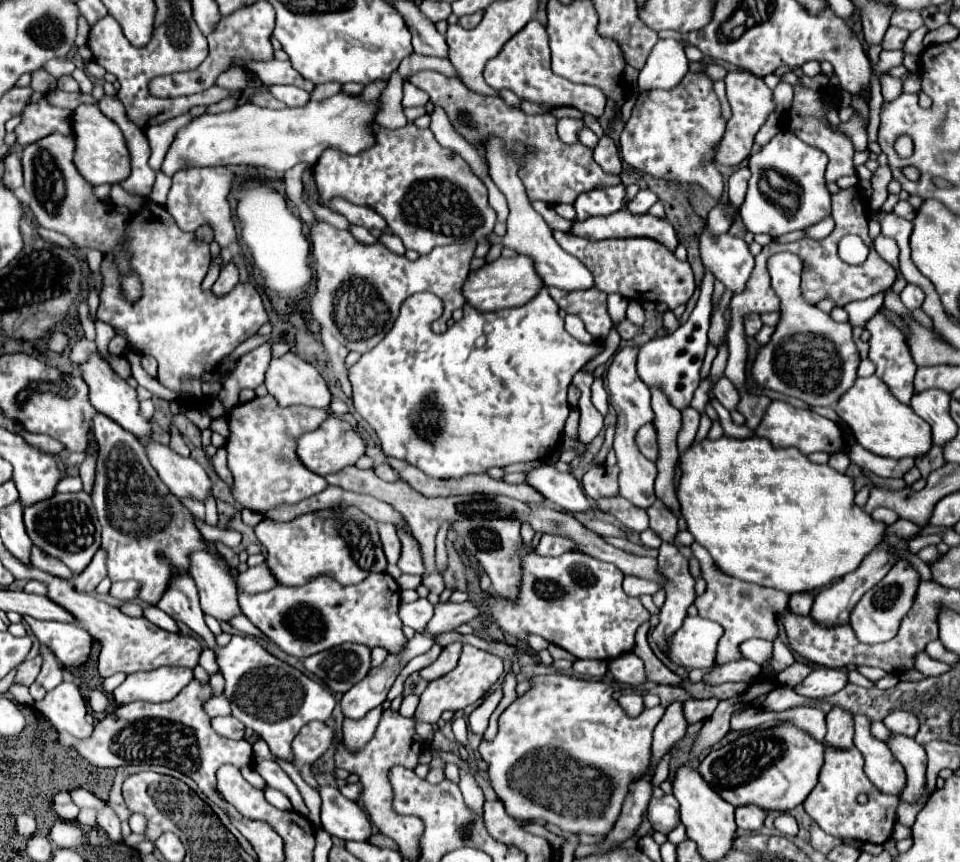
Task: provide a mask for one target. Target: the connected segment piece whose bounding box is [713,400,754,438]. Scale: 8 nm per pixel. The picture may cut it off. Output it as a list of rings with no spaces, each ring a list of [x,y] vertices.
[[[713,400],[713,408],[717,410],[719,414],[719,420],[721,420],[721,426],[724,430],[724,434],[734,438],[748,438],[754,435],[754,430],[750,430],[746,425],[737,425],[731,420],[731,414],[727,408],[723,408],[717,400]]]

